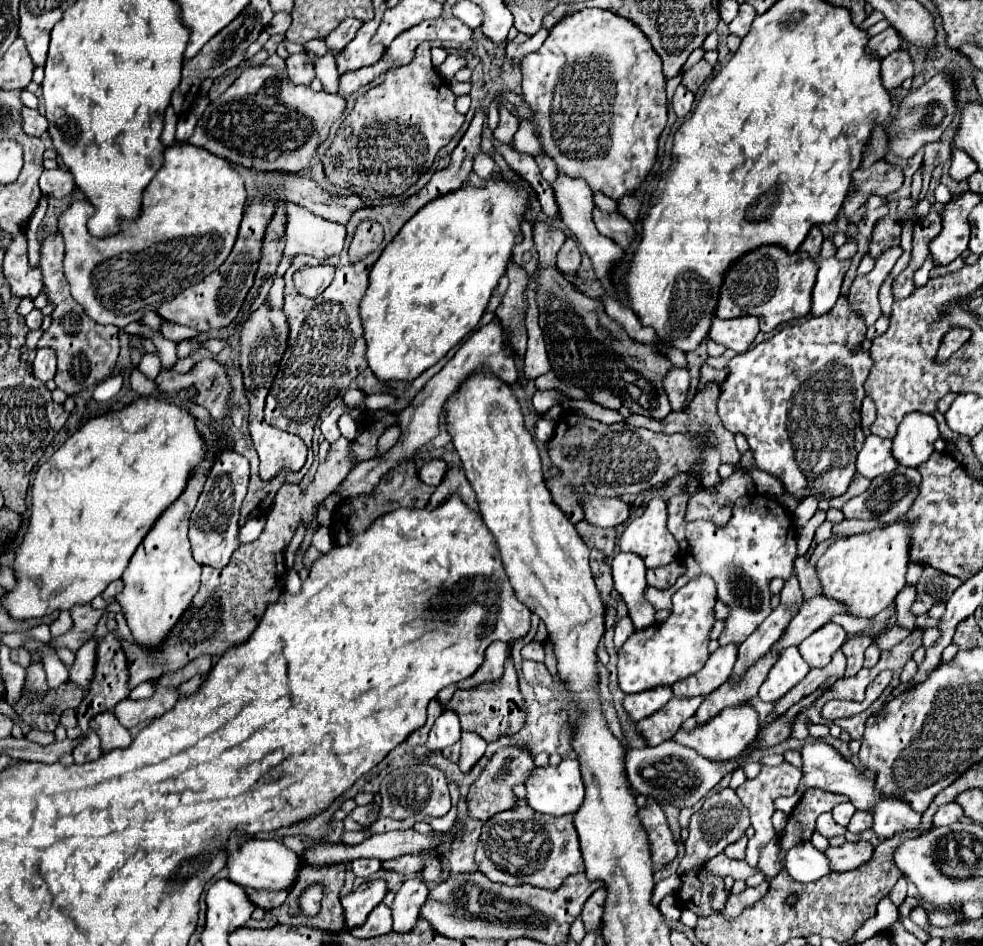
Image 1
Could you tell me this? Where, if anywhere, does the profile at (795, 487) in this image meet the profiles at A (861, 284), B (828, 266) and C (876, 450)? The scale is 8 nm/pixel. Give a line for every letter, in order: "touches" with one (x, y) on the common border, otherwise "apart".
A: touches (855, 313)
B: touches (830, 310)
C: touches (857, 455)

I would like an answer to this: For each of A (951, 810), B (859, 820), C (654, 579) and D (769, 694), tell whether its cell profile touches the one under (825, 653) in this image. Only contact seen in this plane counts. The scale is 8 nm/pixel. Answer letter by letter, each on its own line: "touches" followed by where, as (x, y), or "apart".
A: apart
B: apart
C: apart
D: touches (802, 658)

